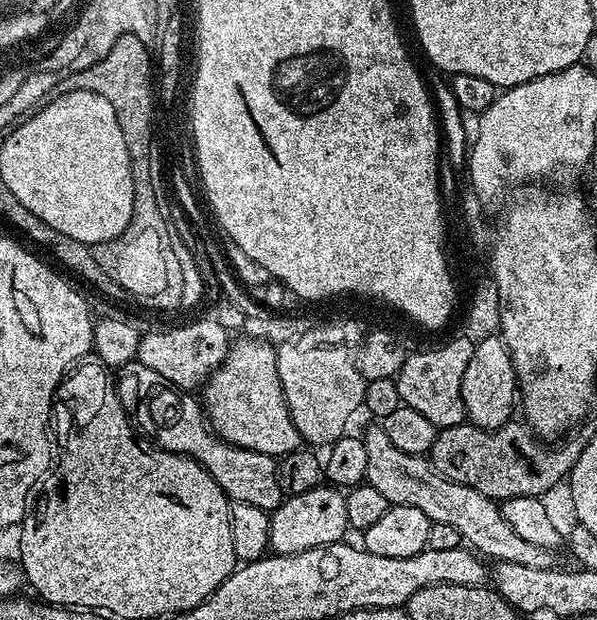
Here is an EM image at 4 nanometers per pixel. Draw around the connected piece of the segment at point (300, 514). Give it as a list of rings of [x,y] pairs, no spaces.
[[[321,486],[287,497],[270,512],[271,551],[278,556],[289,556],[295,552],[314,550],[318,546],[341,543],[345,539],[344,532],[349,531],[344,497],[345,493],[335,486]]]

